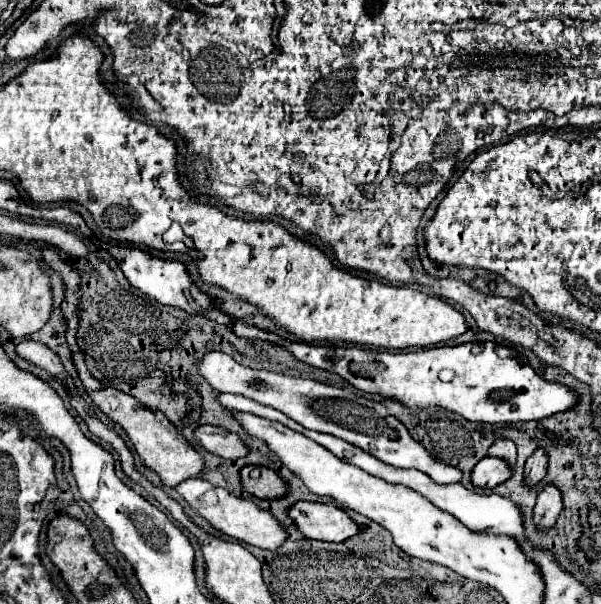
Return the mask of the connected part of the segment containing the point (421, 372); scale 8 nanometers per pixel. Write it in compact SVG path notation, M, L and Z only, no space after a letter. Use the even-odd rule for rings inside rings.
M469 342L461 346L439 346L439 348L427 348L427 350L417 350L417 352L371 352L363 350L357 346L351 348L339 348L339 346L313 346L313 344L301 344L301 360L311 362L315 368L335 368L331 372L343 374L347 382L351 382L355 388L363 392L379 392L383 396L391 396L401 400L409 408L429 408L429 406L441 406L445 410L457 412L465 416L471 422L487 422L487 424L497 424L497 422L529 422L529 420L541 420L559 412L567 412L577 406L579 396L571 388L563 386L561 382L547 382L543 380L529 364L521 364L515 356L501 358L497 354L497 348L501 344L497 342ZM499 390L509 390L513 396L507 400L495 400L493 392Z

